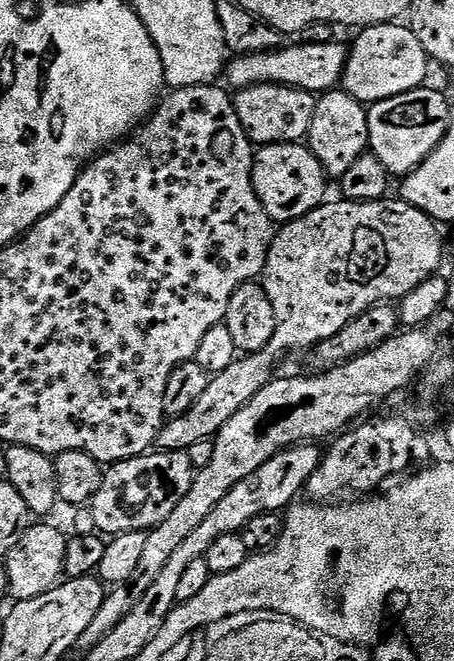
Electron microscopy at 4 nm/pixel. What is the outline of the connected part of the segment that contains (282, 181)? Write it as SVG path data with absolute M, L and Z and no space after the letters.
M307 143L266 144L257 147L252 161L252 185L256 197L272 221L283 226L310 214L325 203L324 191L330 183L322 162Z

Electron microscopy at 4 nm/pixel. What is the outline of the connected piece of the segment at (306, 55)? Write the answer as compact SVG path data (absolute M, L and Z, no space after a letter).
M299 42L293 44L293 48L285 46L279 52L255 52L249 56L236 56L229 59L226 64L226 77L228 76L229 82L233 84L233 89L252 88L255 84L277 84L313 94L323 94L333 91L341 83L349 54L349 49L345 45L343 48L340 42L326 45L306 45Z

